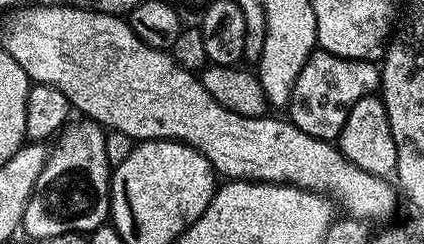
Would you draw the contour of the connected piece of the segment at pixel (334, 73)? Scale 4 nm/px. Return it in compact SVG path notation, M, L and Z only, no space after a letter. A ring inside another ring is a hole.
M315 49L307 59L287 104L287 118L303 133L316 139L337 141L347 121L347 113L355 101L374 94L381 85L381 69L376 62L368 59L348 59L335 53Z

